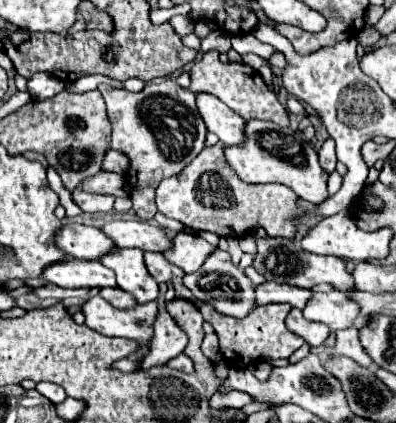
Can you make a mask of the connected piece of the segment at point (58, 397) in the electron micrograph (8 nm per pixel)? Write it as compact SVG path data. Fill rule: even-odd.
M40 382L40 384L36 384L36 390L42 394L42 396L46 396L52 404L60 404L60 402L64 402L66 400L66 392L64 392L64 388L60 388L60 386L54 386L54 384L46 384L46 382Z

